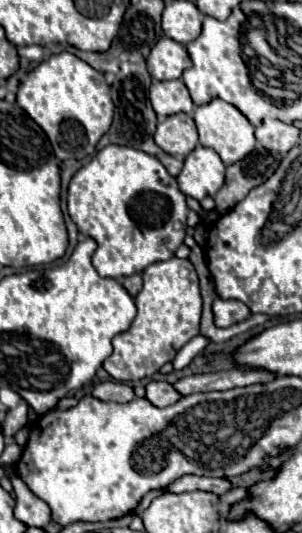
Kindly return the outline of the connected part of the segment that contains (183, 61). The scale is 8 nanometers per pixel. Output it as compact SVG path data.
M160 38L148 56L148 72L154 80L174 80L180 78L186 68L192 66L192 60L184 44L172 38Z

